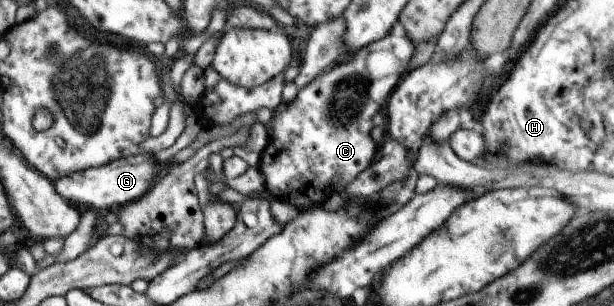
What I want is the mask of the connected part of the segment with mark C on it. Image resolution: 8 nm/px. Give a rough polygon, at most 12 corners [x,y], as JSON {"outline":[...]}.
{"outline":[[397,25],[280,106],[258,166],[325,205],[379,156],[373,117],[409,73]]}

